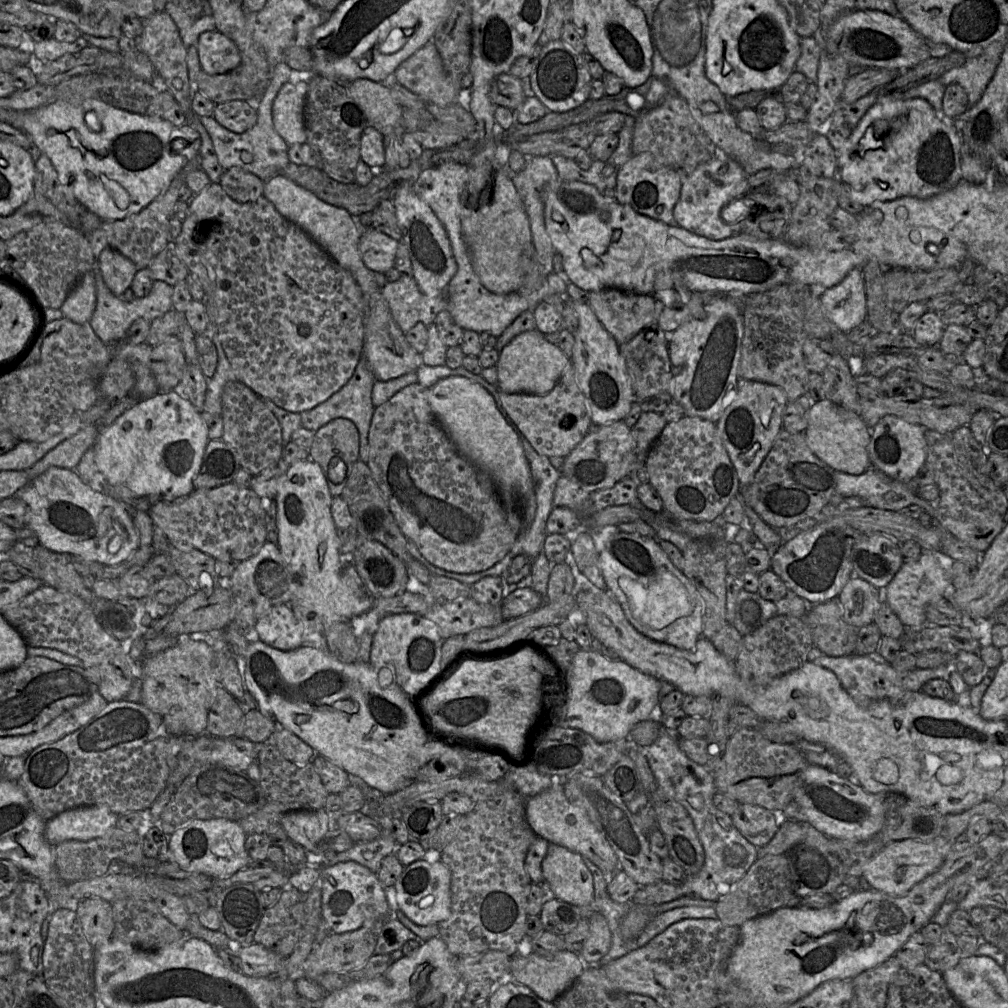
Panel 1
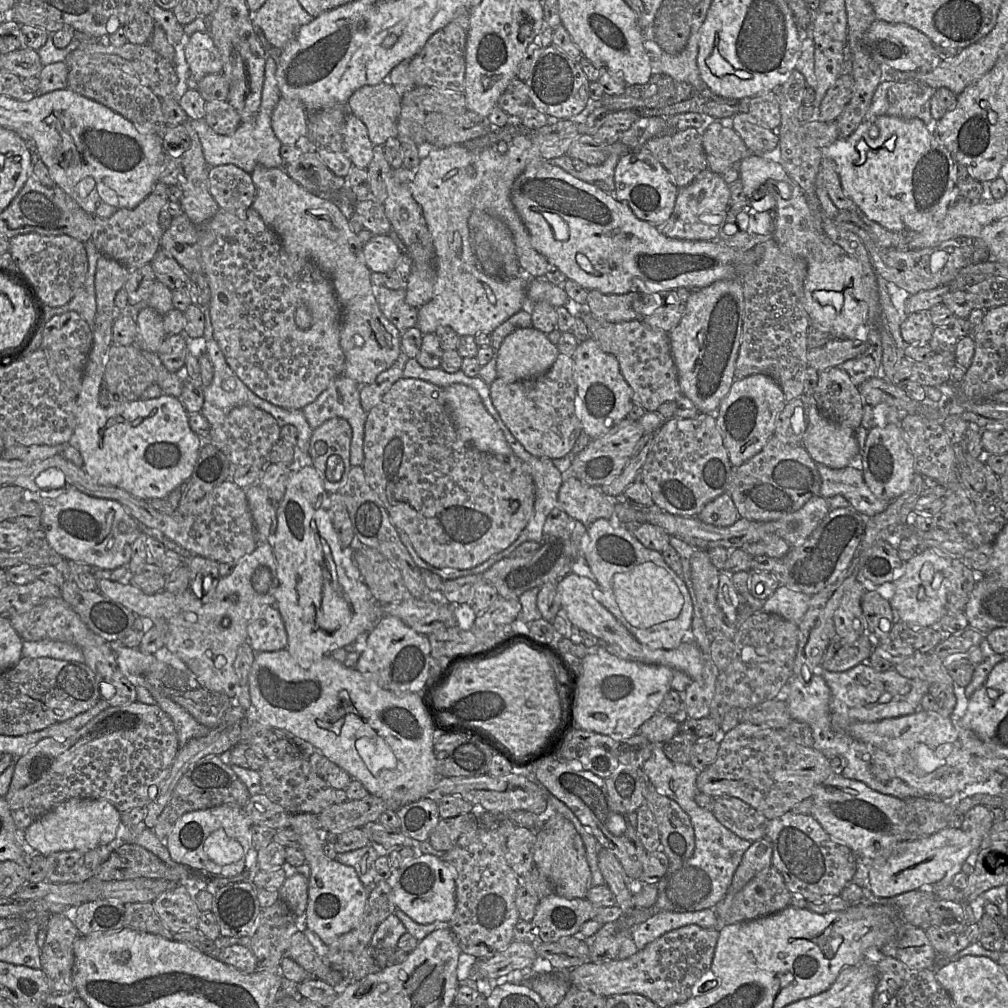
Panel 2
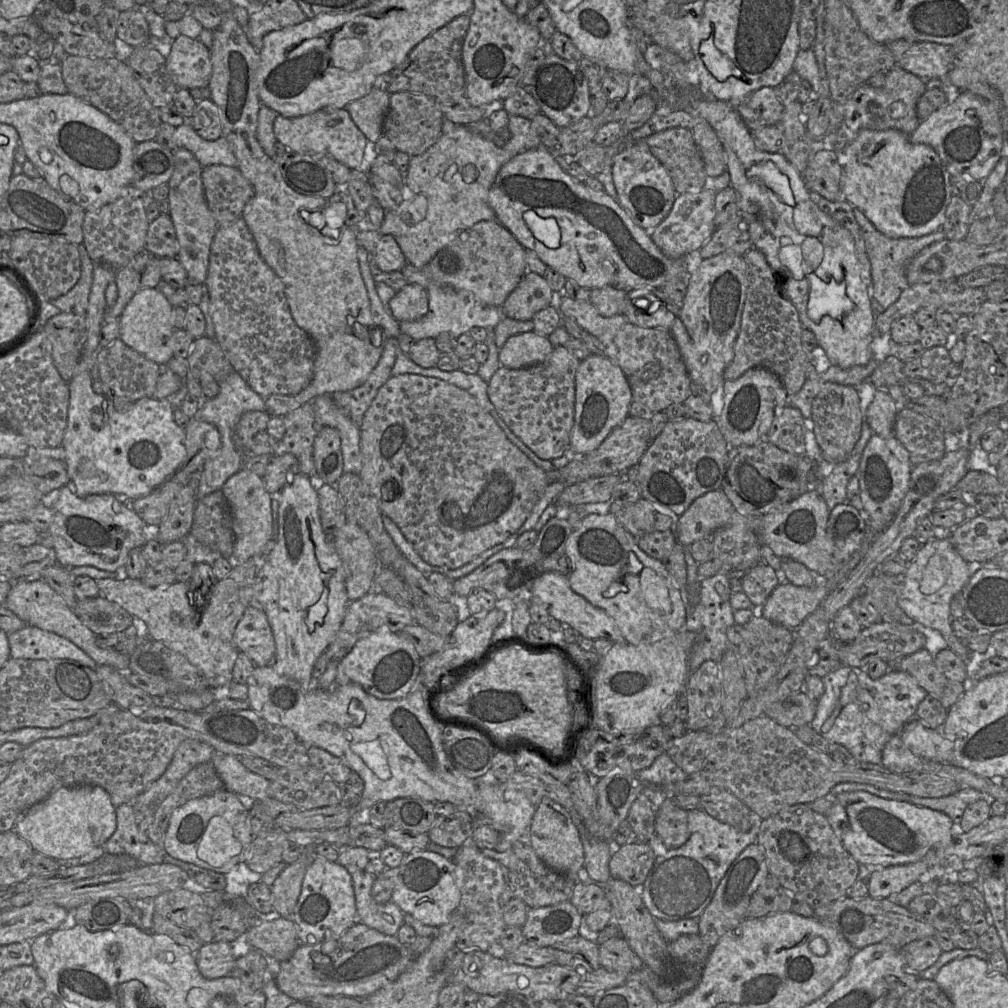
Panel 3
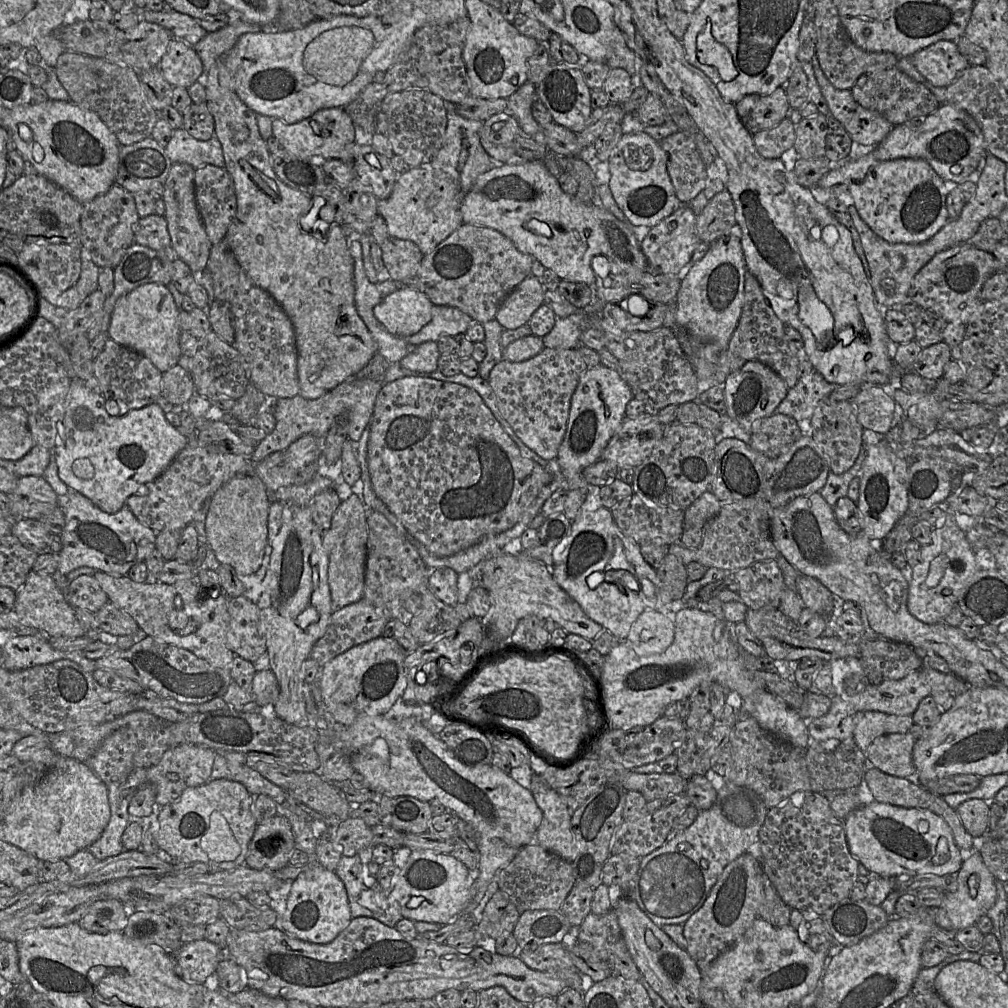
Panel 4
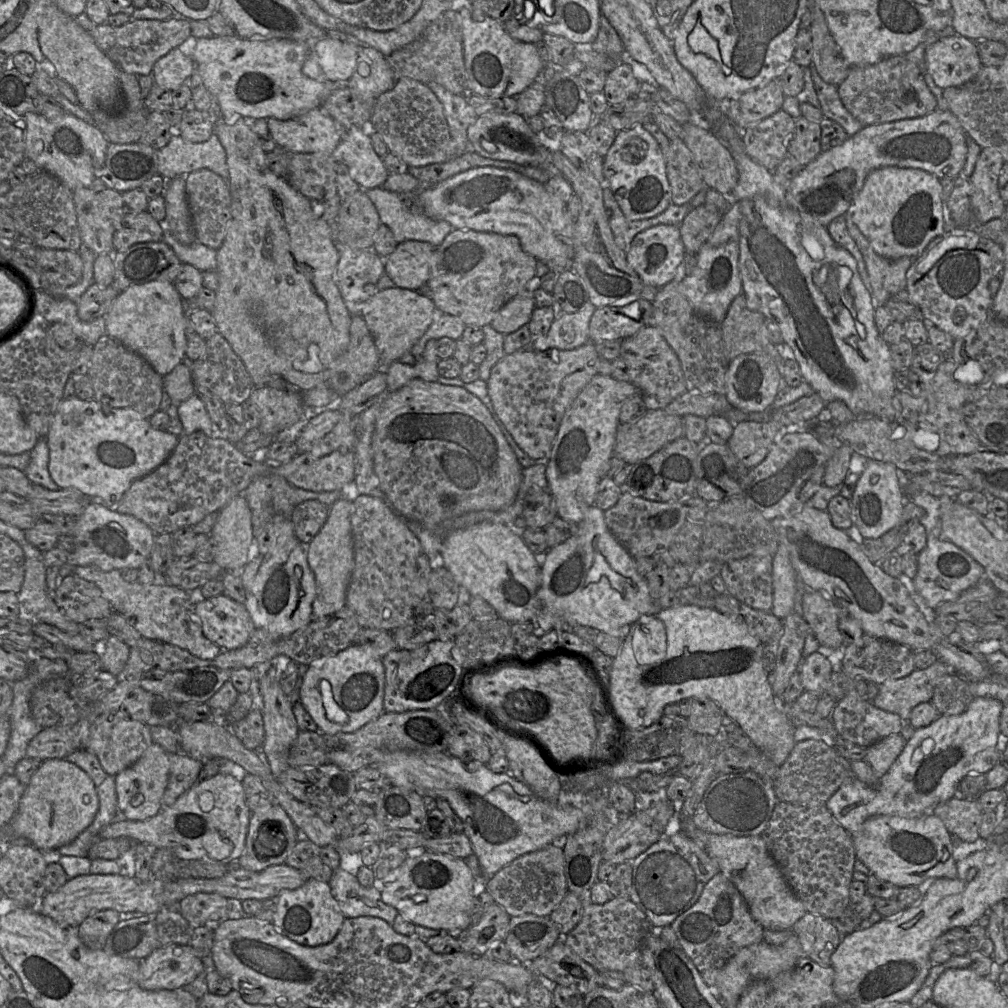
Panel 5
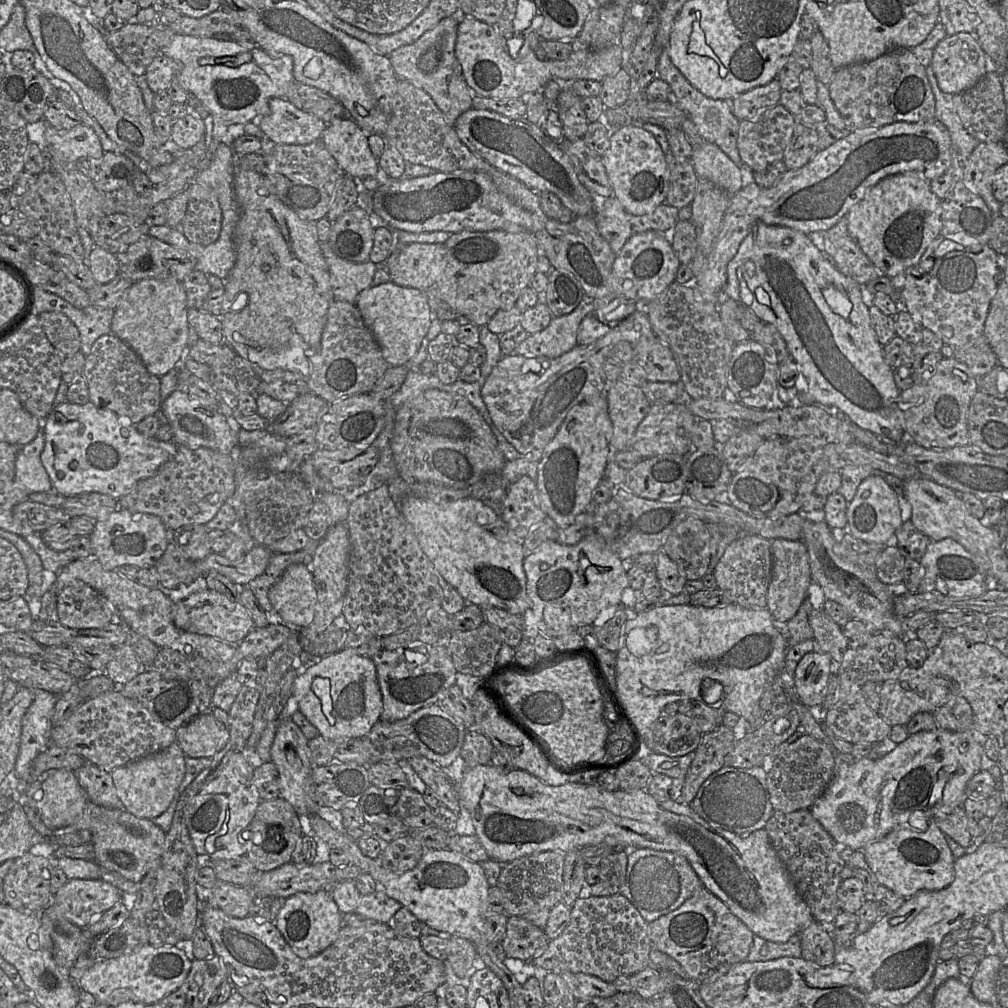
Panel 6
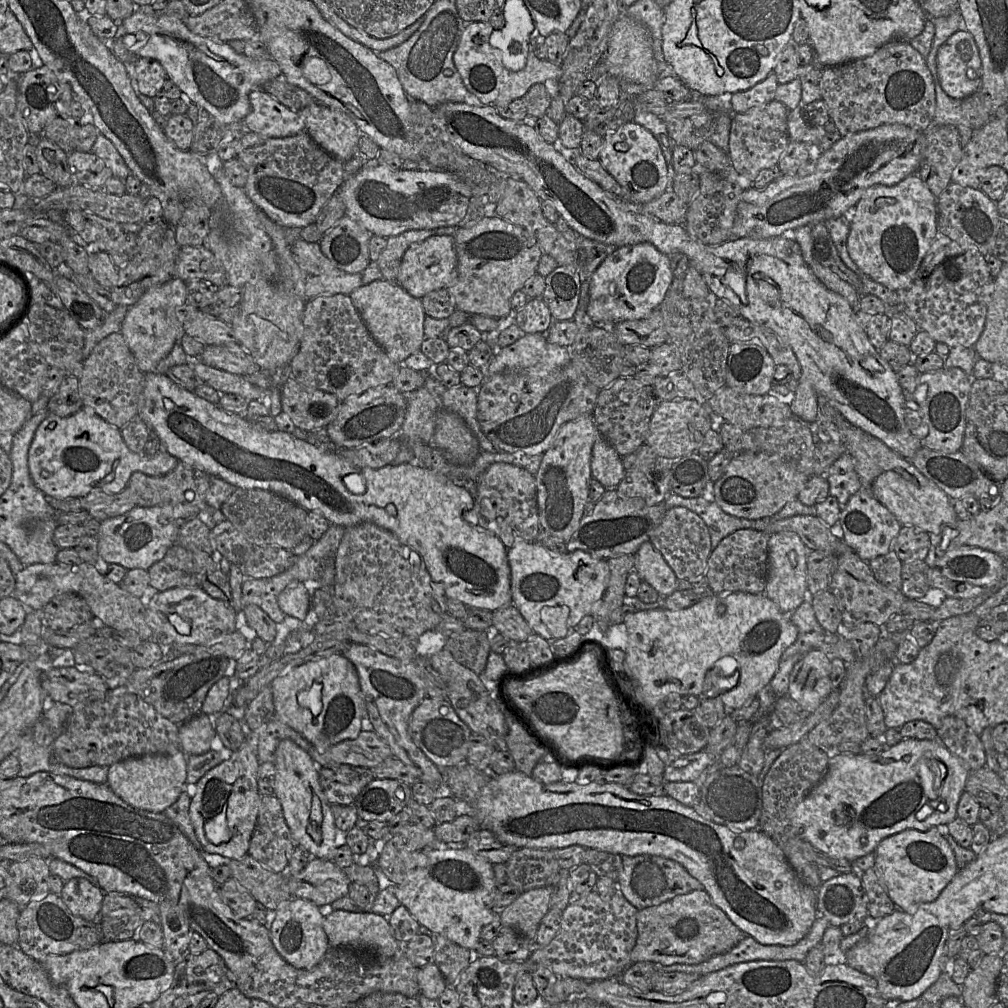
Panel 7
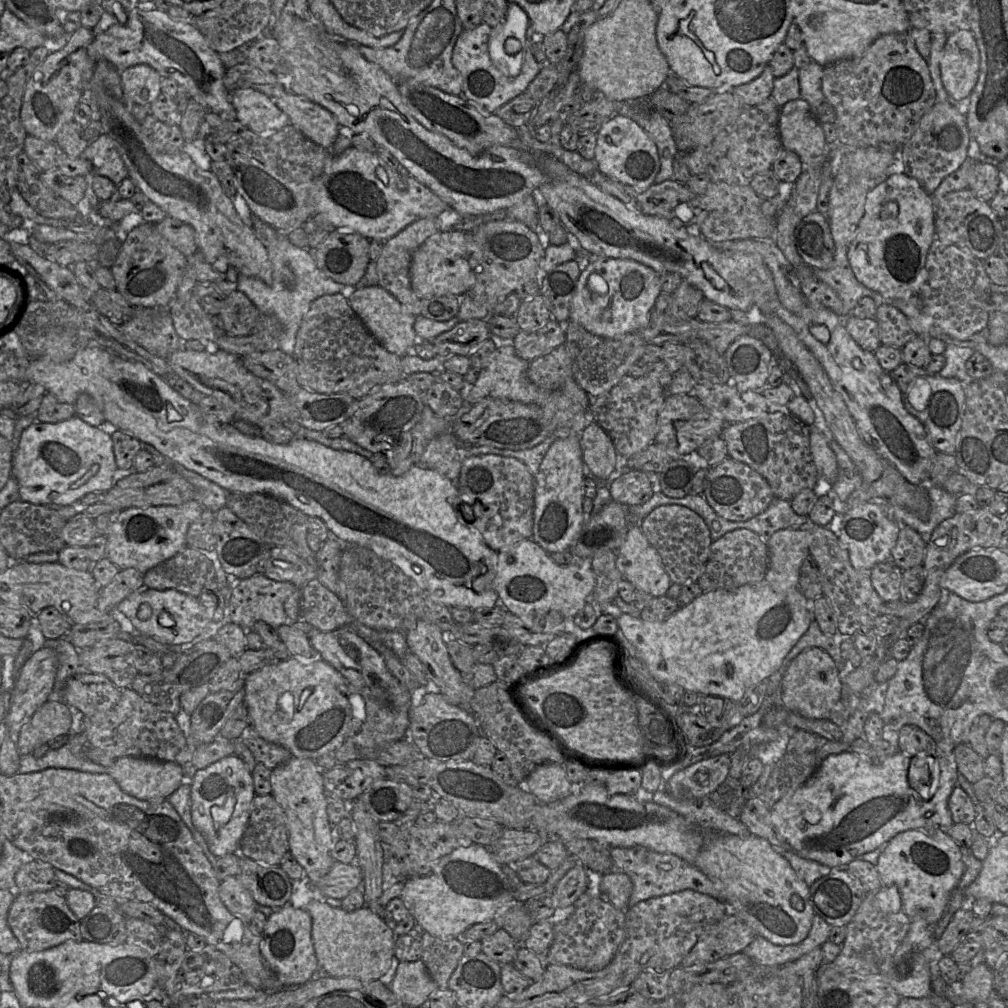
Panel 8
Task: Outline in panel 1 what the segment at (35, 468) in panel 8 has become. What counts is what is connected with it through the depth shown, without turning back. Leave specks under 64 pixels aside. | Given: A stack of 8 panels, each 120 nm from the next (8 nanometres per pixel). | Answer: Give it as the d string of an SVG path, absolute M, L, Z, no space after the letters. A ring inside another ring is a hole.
M109 246L100 253L97 268L110 292L117 297L131 287L138 270L130 259ZM170 390L143 399L110 425L100 427L93 445L95 464L110 485L122 485L138 495L173 501L194 490L193 482L208 441L200 411Z

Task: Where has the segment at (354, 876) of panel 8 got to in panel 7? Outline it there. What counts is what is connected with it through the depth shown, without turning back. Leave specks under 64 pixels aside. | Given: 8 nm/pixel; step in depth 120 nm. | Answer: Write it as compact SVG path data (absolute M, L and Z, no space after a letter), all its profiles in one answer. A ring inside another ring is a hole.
M316 857L299 873L287 875L291 896L309 900L319 907L346 896L350 883L345 871L333 861Z

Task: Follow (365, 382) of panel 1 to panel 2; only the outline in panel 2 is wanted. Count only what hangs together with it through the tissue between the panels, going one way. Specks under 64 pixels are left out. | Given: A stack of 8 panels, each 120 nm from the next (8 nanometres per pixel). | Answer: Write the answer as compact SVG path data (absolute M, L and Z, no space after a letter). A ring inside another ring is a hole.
M341 375L302 410L310 427L315 430L332 418L343 418L352 428L351 466L364 462L364 434L367 413L360 400L360 387L355 380Z

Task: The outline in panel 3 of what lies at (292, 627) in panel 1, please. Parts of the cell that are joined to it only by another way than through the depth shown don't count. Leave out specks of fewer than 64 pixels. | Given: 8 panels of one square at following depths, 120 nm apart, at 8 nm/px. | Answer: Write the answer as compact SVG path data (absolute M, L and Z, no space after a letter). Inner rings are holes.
M258 605L246 608L235 628L233 640L239 652L245 653L255 666L272 662L275 641L267 616Z

